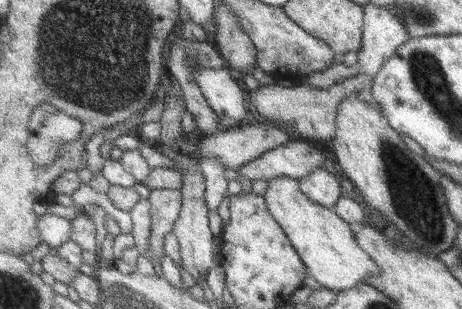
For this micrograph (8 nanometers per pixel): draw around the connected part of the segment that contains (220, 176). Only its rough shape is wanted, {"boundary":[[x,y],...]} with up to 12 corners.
{"boundary":[[214,156],[199,164],[208,207],[216,211],[228,194],[226,164]]}

